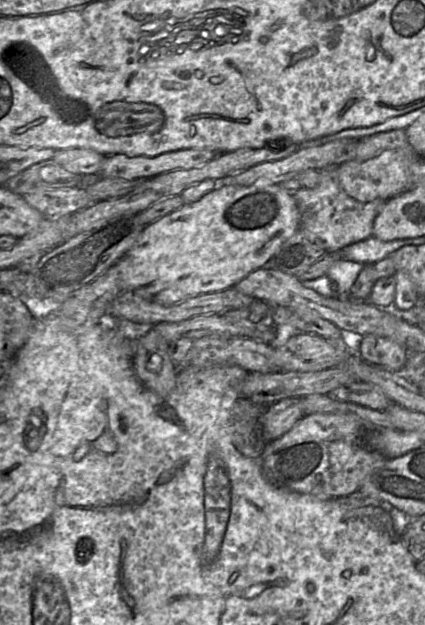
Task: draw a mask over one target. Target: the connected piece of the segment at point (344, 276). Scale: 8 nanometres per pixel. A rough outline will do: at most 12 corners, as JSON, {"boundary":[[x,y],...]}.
{"boundary":[[336,260],[327,272],[303,281],[329,298],[349,295],[364,264]]}

